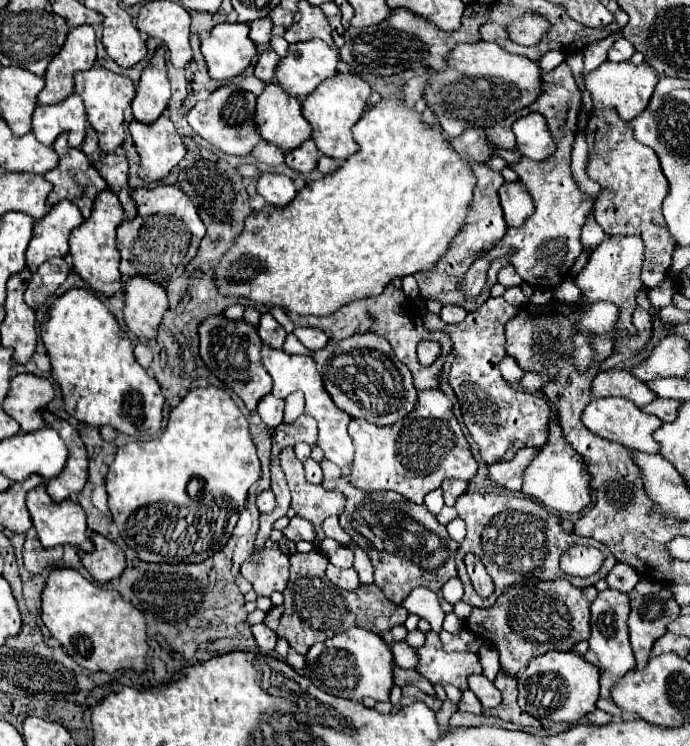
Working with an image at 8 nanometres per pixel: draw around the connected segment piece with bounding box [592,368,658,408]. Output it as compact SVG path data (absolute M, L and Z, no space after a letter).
M624 368L598 372L598 376L592 382L592 394L596 398L622 396L622 398L632 400L640 408L658 398L642 380L638 380L632 372L628 372Z

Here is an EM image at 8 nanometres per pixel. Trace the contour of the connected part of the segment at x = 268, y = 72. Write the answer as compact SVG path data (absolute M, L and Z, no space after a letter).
M266 50L264 54L260 54L258 62L256 62L256 68L254 68L254 74L256 78L268 82L274 78L274 66L278 64L280 56L274 52L274 50Z

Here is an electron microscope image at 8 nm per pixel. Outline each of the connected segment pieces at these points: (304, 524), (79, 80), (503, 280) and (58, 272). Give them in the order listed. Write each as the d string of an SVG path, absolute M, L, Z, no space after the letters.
M294 516L290 520L290 524L282 530L282 534L288 538L288 540L312 540L314 538L314 526L308 522L308 520L302 520L298 516Z
M92 66L86 72L76 72L74 74L74 92L84 100L86 106L86 116L90 126L98 132L98 144L104 152L114 152L122 146L124 142L124 110L130 106L136 88L130 78L124 78L120 74L114 74L102 66Z
M502 266L498 270L498 284L508 288L508 286L520 286L520 282L522 282L522 278L516 274L514 266Z
M52 258L52 260L46 260L38 272L32 276L26 292L24 292L24 298L26 298L26 304L32 308L32 310L40 310L44 308L54 292L58 290L58 286L66 280L70 268L66 264L64 258Z

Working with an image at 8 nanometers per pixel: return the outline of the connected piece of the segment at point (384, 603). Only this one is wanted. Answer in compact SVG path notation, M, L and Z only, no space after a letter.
M316 550L304 554L304 598L294 598L292 586L288 584L284 590L284 604L272 608L264 620L264 624L274 630L276 636L286 638L296 652L306 654L312 644L324 642L352 626L384 636L392 626L404 624L408 612L402 606L392 604L376 584L360 586L356 592L342 592L326 578L326 564L326 556Z

